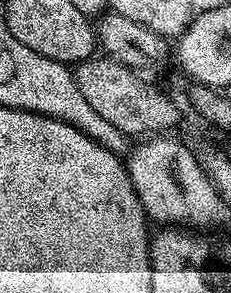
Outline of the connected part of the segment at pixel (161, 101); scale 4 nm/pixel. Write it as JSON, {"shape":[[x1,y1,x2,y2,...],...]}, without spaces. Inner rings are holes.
{"shape":[[93,57,75,64,76,84,82,97,110,125,122,129,129,137,145,133,168,133,180,123,180,107,164,91,143,79,133,68,115,63,107,57]]}

